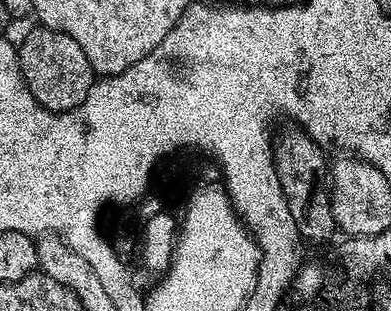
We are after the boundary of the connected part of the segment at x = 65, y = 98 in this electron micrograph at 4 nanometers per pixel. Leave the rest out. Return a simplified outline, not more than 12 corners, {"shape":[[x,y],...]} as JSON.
{"shape":[[29,31],[20,72],[46,110],[77,108],[97,81],[65,32]]}

